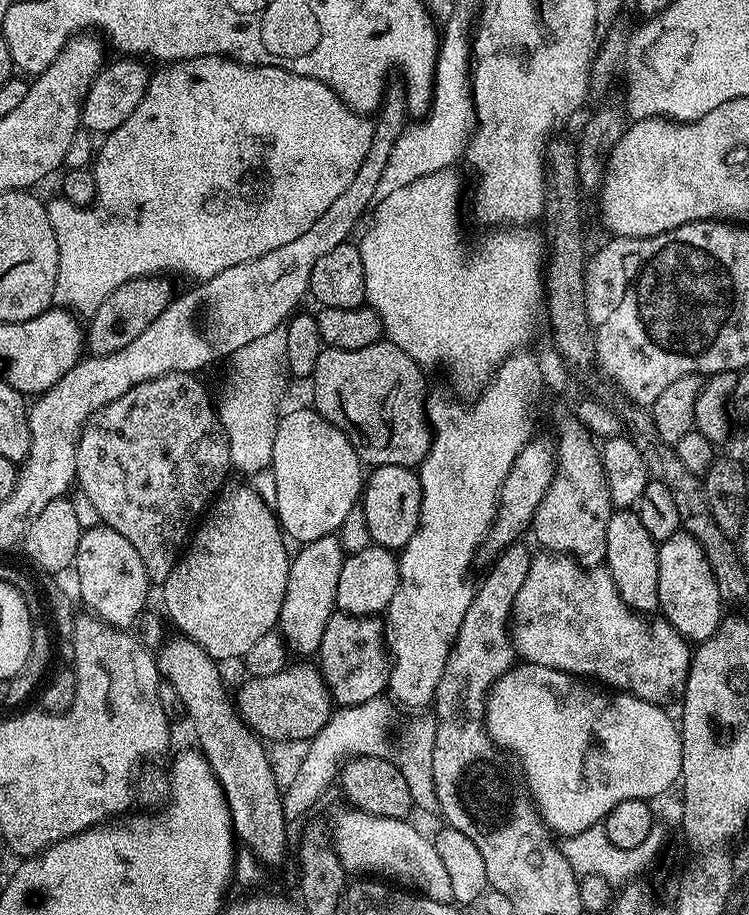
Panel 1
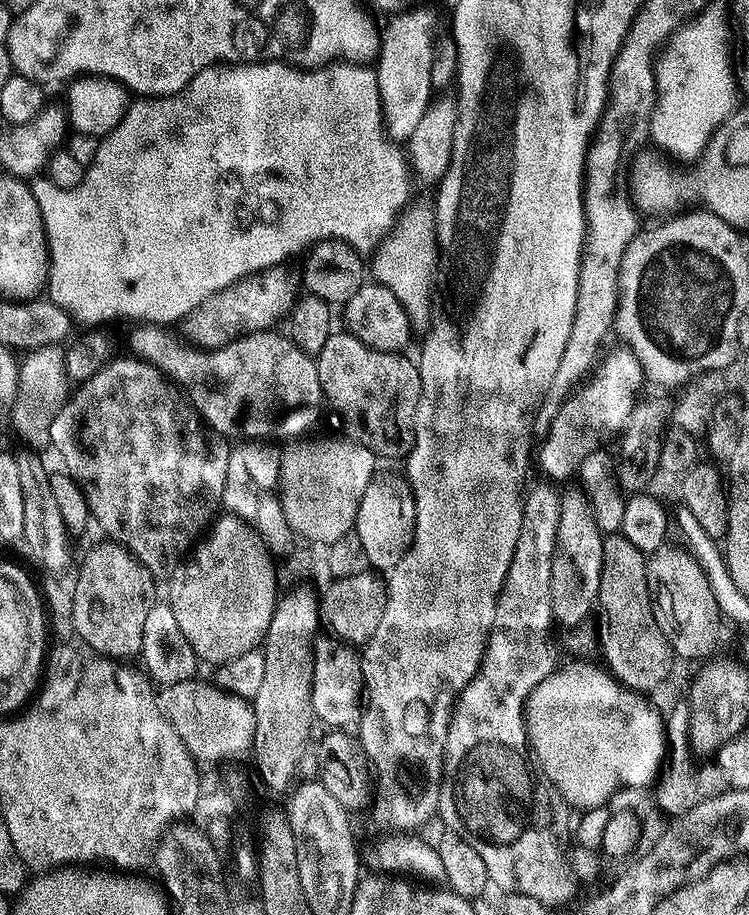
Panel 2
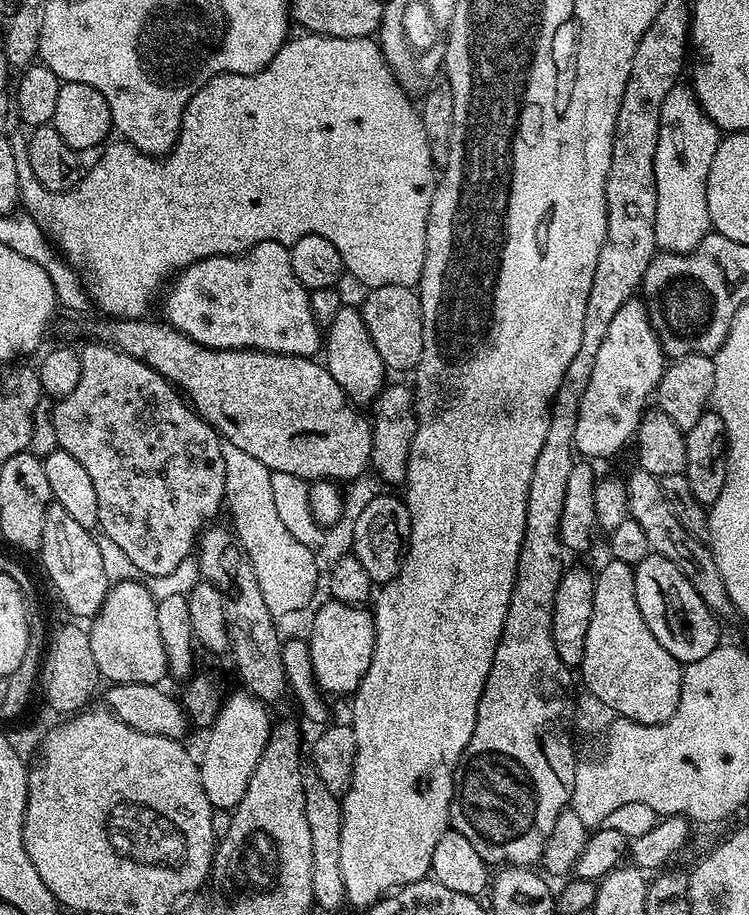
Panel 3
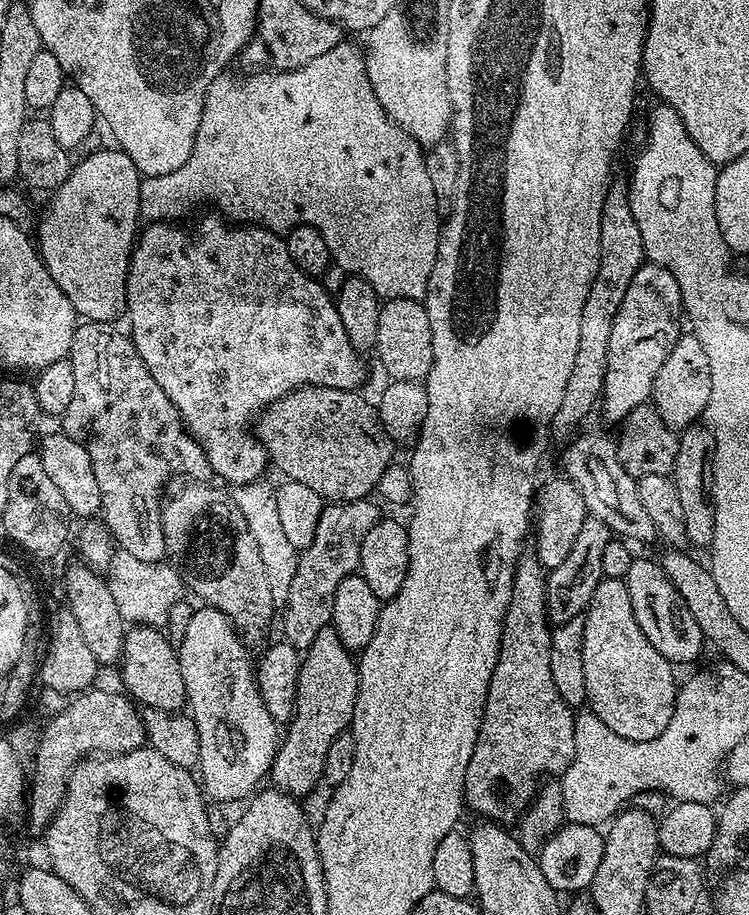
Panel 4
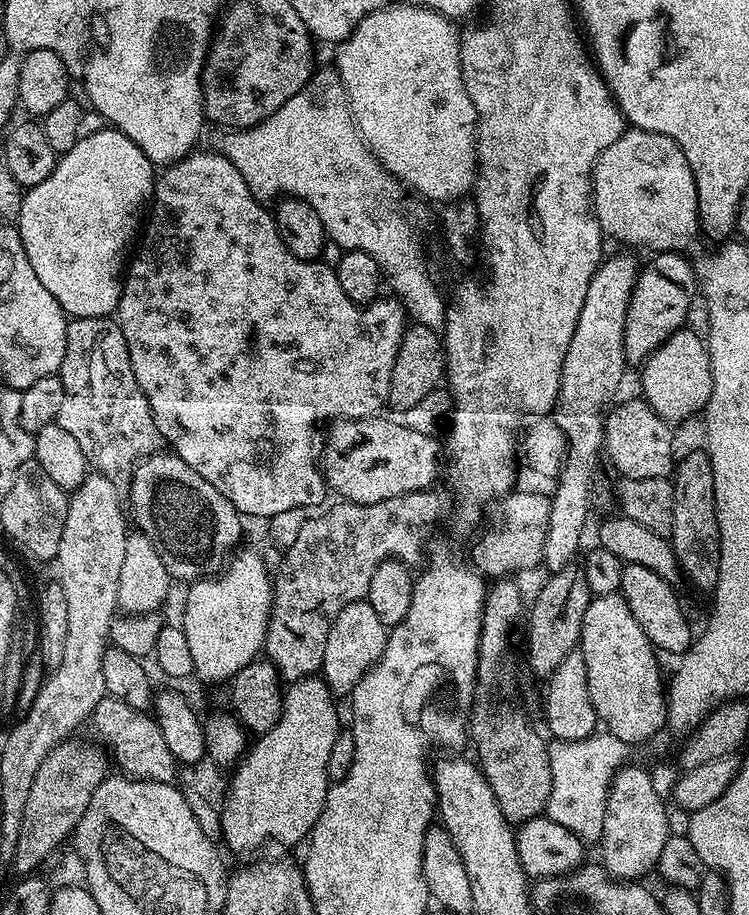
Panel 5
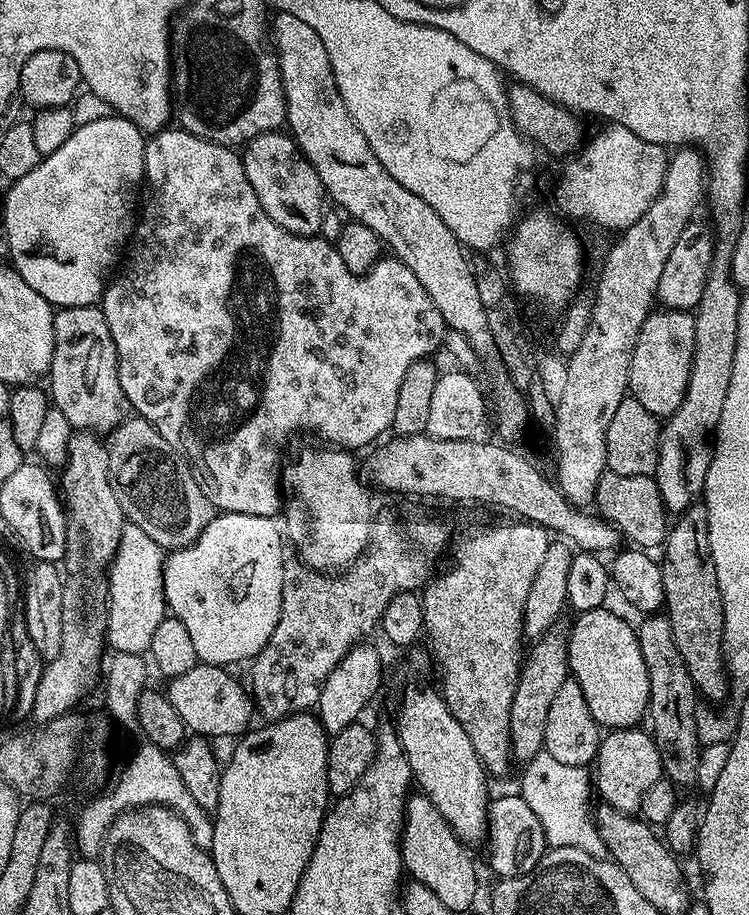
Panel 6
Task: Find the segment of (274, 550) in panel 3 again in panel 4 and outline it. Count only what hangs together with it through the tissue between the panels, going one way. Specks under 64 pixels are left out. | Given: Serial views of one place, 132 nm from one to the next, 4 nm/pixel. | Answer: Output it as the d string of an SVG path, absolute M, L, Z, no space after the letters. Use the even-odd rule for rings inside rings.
M264 480L254 483L237 485L231 491L232 500L242 512L243 518L258 545L258 554L261 555L262 564L265 567L265 575L269 583L271 602L275 609L283 609L288 600L291 579L294 578L294 570L297 569L299 560L298 549L292 546L287 535L283 531L278 513L278 502L275 489L268 486Z

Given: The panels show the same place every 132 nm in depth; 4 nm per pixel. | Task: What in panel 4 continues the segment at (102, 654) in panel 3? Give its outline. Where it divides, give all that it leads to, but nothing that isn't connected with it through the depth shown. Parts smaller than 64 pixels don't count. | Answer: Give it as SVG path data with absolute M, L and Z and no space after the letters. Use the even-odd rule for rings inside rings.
M132 626L124 633L124 653L118 665L123 691L137 705L180 712L186 704L186 686L182 682L180 657L173 641L161 629Z

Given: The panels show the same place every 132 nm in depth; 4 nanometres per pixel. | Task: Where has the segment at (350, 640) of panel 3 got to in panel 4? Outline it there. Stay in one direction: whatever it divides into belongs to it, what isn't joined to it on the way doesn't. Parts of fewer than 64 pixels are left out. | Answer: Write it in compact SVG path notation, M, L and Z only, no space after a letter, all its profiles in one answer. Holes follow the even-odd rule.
M332 626L318 630L312 645L303 653L296 687L296 707L292 710L292 719L286 725L286 731L279 741L276 757L272 763L270 780L281 792L290 796L304 798L324 779L326 754L330 742L338 734L349 731L354 706L358 698L357 661L353 653L339 640Z

